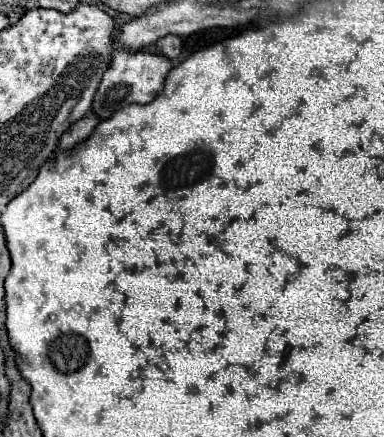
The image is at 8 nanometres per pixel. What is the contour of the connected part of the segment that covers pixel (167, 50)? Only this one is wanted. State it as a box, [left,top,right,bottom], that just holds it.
[156,36,182,60]

